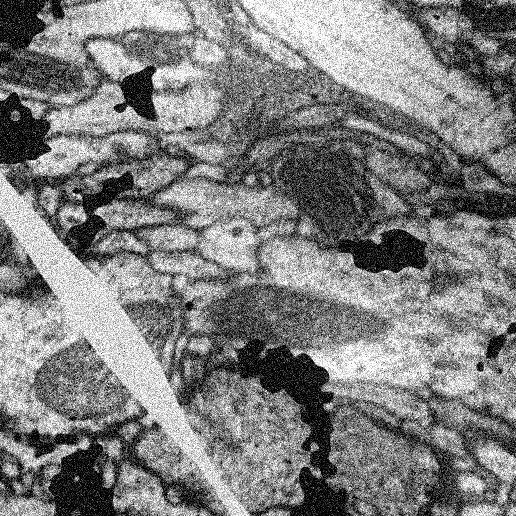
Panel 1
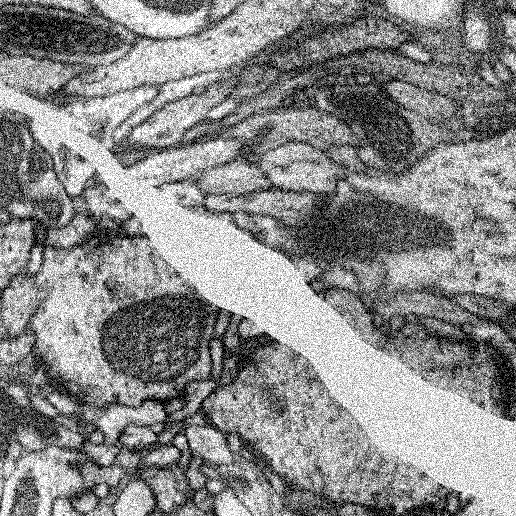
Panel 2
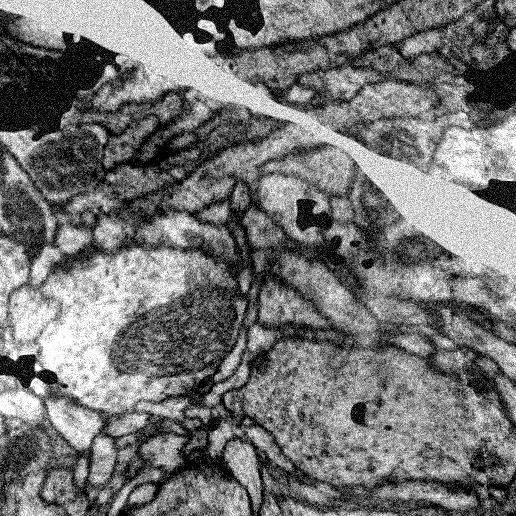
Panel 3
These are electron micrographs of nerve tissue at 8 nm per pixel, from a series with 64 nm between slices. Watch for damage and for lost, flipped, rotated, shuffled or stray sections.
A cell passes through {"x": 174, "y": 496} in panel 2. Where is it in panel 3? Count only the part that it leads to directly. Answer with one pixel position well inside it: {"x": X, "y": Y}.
{"x": 163, "y": 449}

